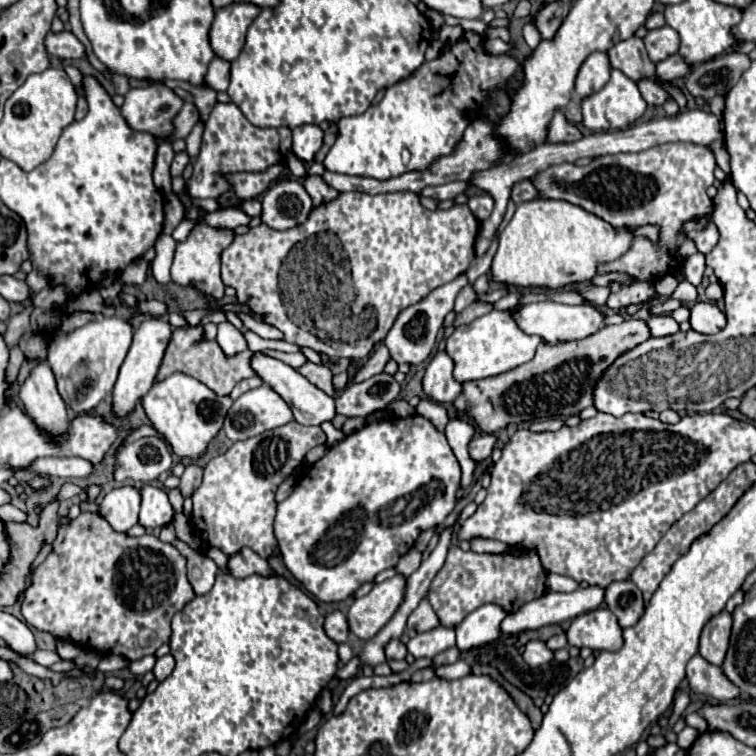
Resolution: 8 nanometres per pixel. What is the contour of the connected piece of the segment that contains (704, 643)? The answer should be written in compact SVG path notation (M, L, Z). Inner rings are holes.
M722 610L720 614L712 616L702 634L700 634L700 648L698 654L702 658L706 658L710 664L720 666L724 656L726 656L726 648L730 642L730 628L732 628L732 616L730 612Z

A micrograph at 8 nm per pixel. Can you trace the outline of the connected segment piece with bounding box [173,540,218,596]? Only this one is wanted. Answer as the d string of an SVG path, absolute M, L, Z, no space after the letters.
M182 540L173 542L175 548L186 558L186 566L188 566L188 580L194 588L194 592L198 596L206 594L212 586L214 586L214 578L218 574L218 566L212 558L208 558L206 554L200 554L198 550L194 550L192 546L188 546Z

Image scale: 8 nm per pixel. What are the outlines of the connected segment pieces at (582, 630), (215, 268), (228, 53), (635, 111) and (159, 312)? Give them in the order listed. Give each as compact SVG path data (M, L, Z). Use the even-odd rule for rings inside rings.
M604 606L590 610L582 616L576 616L568 626L566 636L570 646L576 648L586 646L596 652L618 650L624 644L622 628L618 626L616 616Z
M200 210L200 216L196 218L196 224L188 238L184 242L176 242L176 254L172 262L172 282L178 286L192 286L200 292L206 292L214 298L224 296L224 284L220 278L220 254L224 246L230 246L234 240L234 230L228 228L212 228L204 222L204 216L208 212Z
M234 2L216 10L214 24L210 28L210 44L216 56L232 62L244 46L246 30L258 16L260 8L250 2Z
M612 70L612 76L608 80L608 84L588 96L586 100L582 100L582 124L592 130L592 132L608 132L608 130L622 130L622 128L628 128L632 126L642 114L646 112L646 102L642 100L642 94L638 90L638 84L632 82L628 76L624 76L622 72L618 70Z
M150 300L150 302L140 302L140 312L144 312L146 316L164 316L166 314L166 304L158 302L158 300Z

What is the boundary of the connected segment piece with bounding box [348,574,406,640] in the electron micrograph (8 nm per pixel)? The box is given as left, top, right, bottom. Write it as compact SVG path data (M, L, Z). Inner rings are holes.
M396 574L382 584L374 584L366 596L356 598L348 610L350 632L360 640L374 638L402 604L404 584L406 578Z

